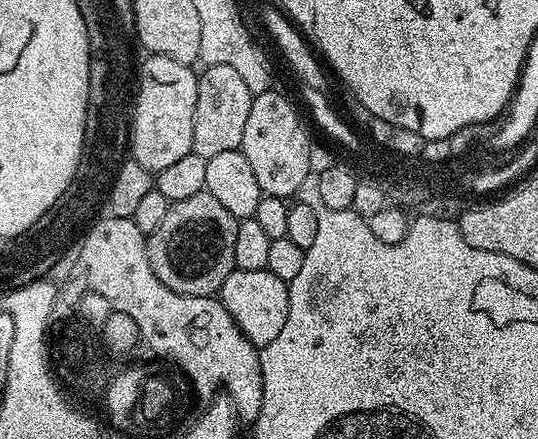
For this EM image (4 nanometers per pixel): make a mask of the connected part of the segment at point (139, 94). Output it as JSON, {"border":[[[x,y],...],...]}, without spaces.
{"border":[[[165,55],[143,56],[130,108],[130,157],[153,173],[192,154],[194,105],[198,105],[198,75],[189,64]]]}

